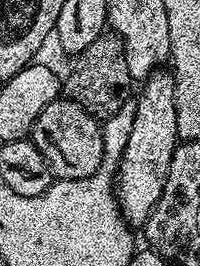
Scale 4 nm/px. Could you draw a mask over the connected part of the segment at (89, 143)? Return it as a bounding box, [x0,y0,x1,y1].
[31,96,105,178]

